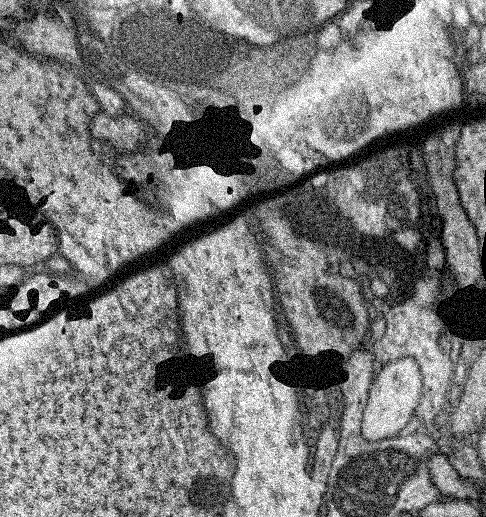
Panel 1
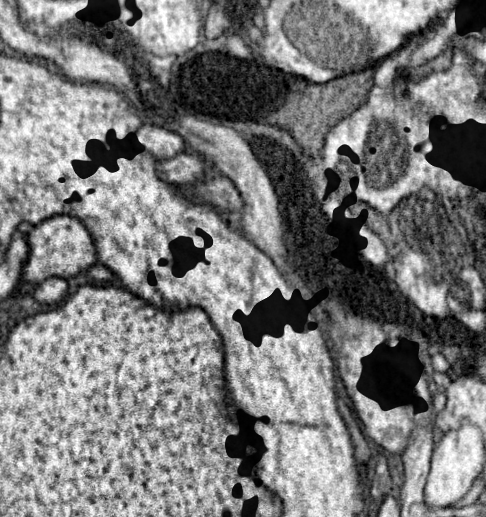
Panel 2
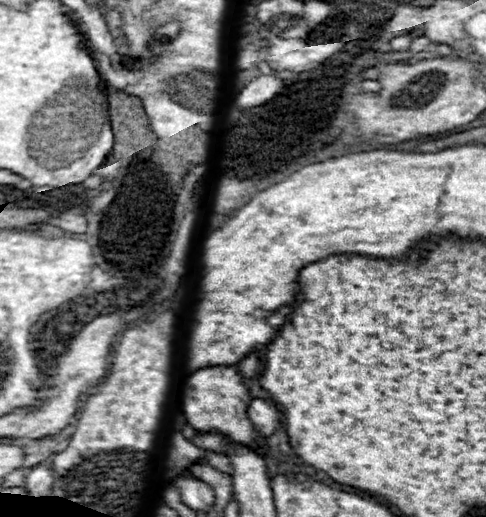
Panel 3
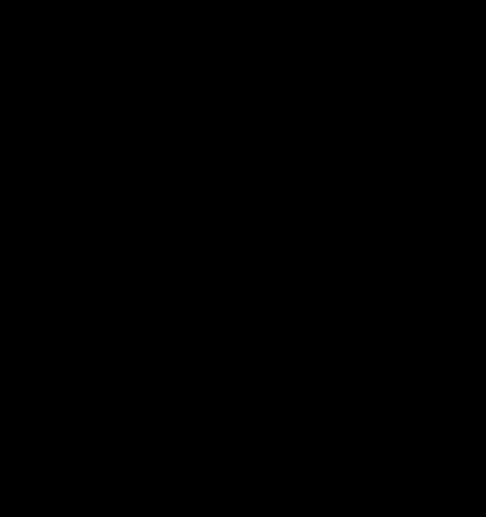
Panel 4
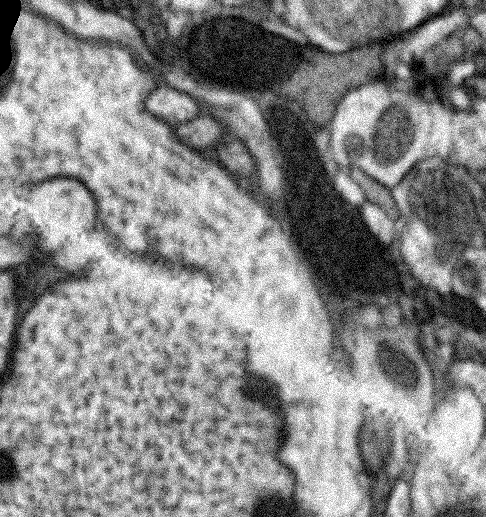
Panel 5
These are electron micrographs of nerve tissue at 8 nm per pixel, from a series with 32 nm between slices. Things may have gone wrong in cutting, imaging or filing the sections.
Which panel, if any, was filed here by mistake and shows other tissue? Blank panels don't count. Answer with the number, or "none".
none

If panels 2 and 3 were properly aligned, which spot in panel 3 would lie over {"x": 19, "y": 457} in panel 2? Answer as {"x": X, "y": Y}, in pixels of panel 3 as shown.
{"x": 436, "y": 474}

